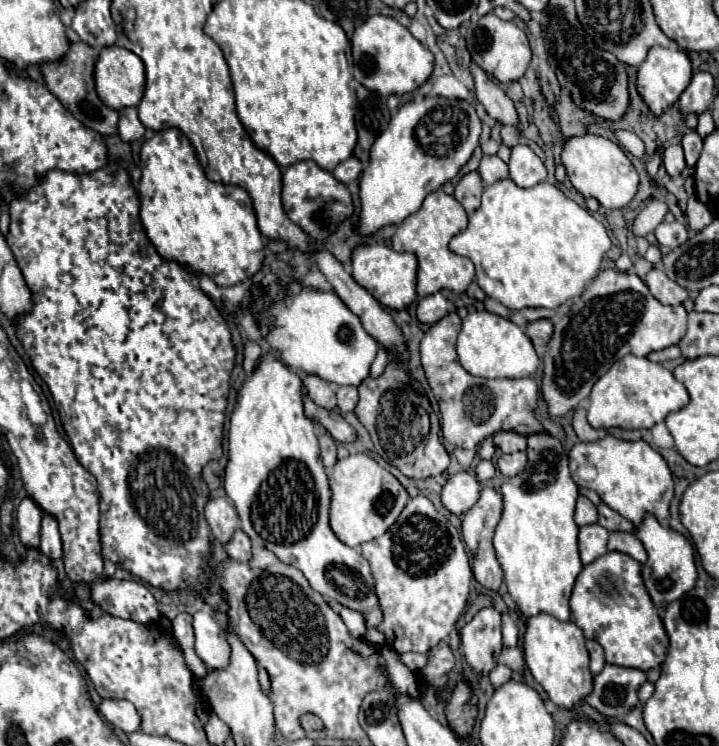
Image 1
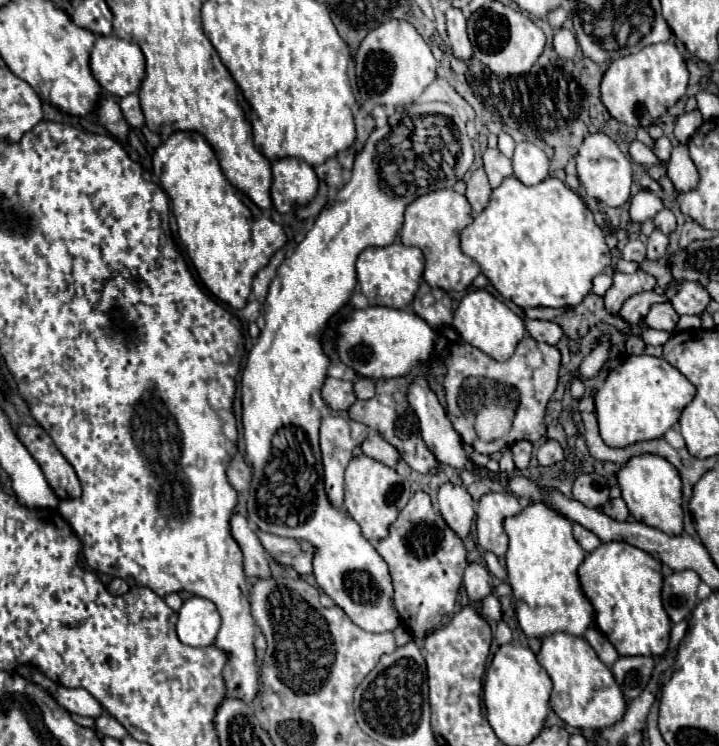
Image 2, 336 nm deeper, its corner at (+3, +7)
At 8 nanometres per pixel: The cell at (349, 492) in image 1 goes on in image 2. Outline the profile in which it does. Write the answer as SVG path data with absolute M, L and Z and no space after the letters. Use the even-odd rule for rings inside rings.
M361 454L355 456L345 470L345 510L361 526L363 536L369 542L377 542L387 536L389 526L395 522L401 508L411 498L409 480L399 476L393 468Z

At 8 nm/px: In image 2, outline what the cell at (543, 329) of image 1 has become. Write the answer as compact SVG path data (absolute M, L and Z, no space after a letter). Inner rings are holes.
M525 320L527 332L537 340L545 344L557 344L563 336L563 330L555 322L543 322L543 320Z

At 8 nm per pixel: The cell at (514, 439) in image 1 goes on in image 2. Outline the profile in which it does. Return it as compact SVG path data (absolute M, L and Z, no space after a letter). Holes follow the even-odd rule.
M527 440L515 442L515 444L511 446L511 454L513 454L513 460L515 460L515 468L517 468L517 470L523 470L523 468L529 466L531 450L533 450L533 444L527 442Z

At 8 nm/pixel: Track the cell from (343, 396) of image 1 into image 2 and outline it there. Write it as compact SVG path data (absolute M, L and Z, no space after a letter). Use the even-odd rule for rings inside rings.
M369 378L355 380L355 394L359 400L369 400L371 396L375 396L375 382Z

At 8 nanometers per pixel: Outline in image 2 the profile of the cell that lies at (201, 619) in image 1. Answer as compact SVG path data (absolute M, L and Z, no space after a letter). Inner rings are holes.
M191 596L179 610L177 636L187 646L211 646L221 626L221 616L213 602Z

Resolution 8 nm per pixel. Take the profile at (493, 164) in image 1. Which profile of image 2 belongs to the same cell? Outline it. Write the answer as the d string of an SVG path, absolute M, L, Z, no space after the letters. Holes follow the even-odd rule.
M487 150L483 154L483 162L485 162L485 172L487 172L487 178L491 182L493 188L497 188L503 178L511 176L513 174L513 166L511 166L511 160L505 158L499 150Z

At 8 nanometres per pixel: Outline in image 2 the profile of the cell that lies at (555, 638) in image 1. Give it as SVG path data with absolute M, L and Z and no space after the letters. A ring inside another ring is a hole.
M555 632L543 638L537 658L545 672L549 674L549 678L553 680L551 708L565 724L579 730L603 730L623 718L627 700L619 684L615 684L609 666L599 660L599 656L587 644L585 638Z

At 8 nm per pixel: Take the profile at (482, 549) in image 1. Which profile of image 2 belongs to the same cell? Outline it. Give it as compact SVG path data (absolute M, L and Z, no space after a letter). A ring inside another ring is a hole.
M489 492L477 504L477 540L483 550L495 552L499 558L507 552L507 534L503 520L519 514L519 500L507 492Z

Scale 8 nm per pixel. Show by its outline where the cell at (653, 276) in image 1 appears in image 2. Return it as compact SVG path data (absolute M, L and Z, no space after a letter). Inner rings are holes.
M661 302L661 304L651 306L649 314L645 316L645 324L649 328L665 330L665 332L673 332L677 326L677 320L679 320L679 316L677 316L675 308L671 306L671 302Z

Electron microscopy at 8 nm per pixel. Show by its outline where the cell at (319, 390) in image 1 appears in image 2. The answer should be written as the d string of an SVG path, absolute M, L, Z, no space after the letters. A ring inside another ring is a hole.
M327 378L323 386L323 400L335 410L335 412L345 412L349 406L357 400L353 382L347 380L337 380L337 378Z

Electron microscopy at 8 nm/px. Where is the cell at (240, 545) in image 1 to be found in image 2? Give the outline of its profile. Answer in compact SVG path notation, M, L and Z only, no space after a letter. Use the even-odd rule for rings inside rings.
M257 530L257 536L269 558L275 558L283 566L295 568L295 572L299 572L301 576L307 576L313 572L311 560L313 560L315 548L311 548L311 544L307 544L305 540L283 538L263 530Z

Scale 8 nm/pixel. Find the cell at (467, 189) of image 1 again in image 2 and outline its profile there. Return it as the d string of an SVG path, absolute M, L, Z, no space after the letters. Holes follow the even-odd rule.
M483 168L475 170L471 174L471 178L467 180L467 200L471 204L471 208L479 214L481 210L485 210L485 206L489 204L489 196L491 196L491 186L487 180L487 174Z

